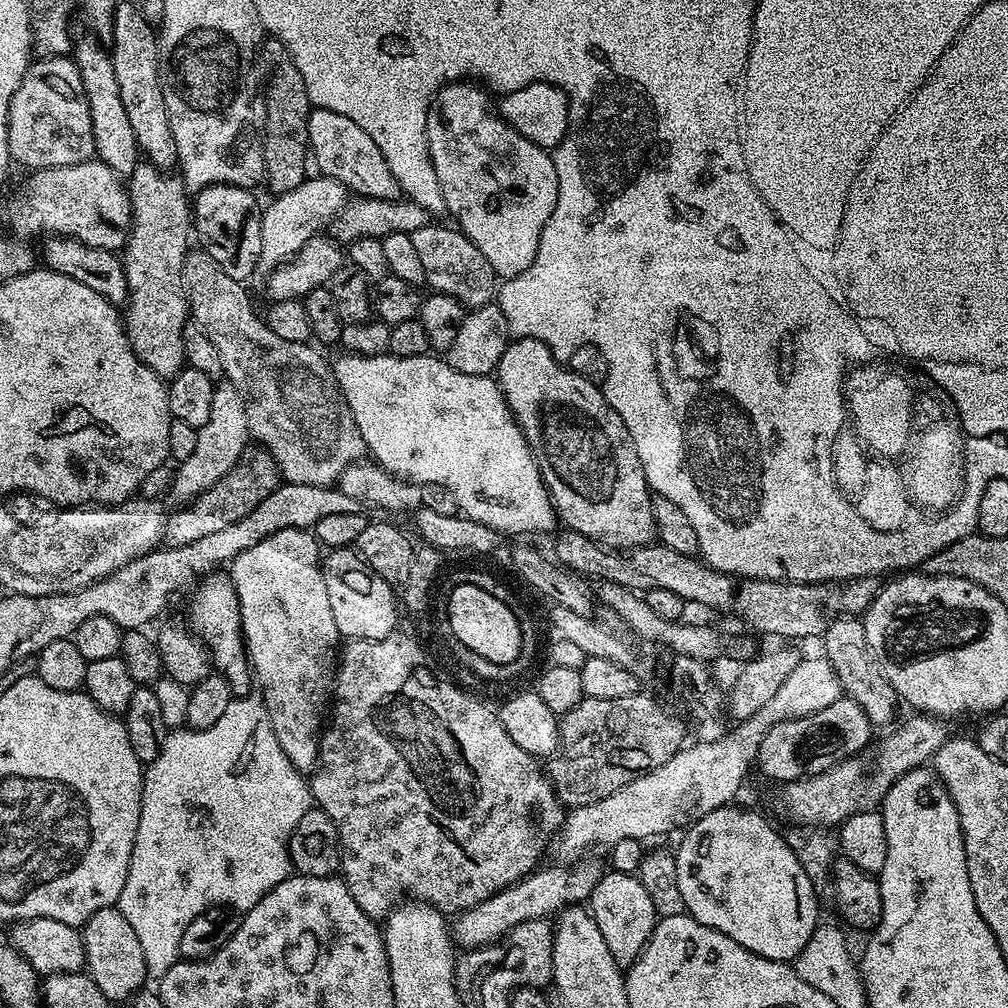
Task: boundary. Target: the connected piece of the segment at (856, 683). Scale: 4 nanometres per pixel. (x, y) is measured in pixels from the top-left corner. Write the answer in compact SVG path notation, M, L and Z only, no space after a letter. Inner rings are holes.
M859 617L836 619L824 632L822 643L823 653L834 666L847 697L862 706L874 726L888 723L895 716L898 706L900 707L900 699L893 684L886 678L882 664L866 642L863 621Z

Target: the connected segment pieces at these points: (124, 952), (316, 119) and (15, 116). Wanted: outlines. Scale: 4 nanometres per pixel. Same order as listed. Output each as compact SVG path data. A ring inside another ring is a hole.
M119 907L98 910L83 924L82 935L87 975L91 976L98 990L102 990L102 994L108 1001L116 1002L124 999L127 1001L145 987L144 980L149 979L146 970L146 954L142 954L138 934L134 934L134 929L130 927L130 922L126 922Z
M312 108L308 113L308 146L314 160L316 156L319 171L336 179L349 193L388 200L401 195L394 174L390 174L390 166L386 166L386 158L382 158L382 150L374 146L374 138L370 138L367 128L361 128L357 121L340 120L340 114L328 116L325 108Z
M67 55L49 56L40 58L37 64L35 61L29 67L12 101L8 103L8 145L13 161L17 165L25 164L28 170L70 166L93 159L96 148L94 134L91 132L90 106L83 92L82 78L72 58Z

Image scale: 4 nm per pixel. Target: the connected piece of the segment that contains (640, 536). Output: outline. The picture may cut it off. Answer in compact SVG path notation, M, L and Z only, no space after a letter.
M624 440L624 460L620 460L620 484L616 484L616 492L612 492L612 500L608 500L608 504L588 504L588 500L572 496L568 488L560 488L556 480L552 480L548 495L552 497L552 507L555 508L556 515L565 529L580 532L606 549L625 550L642 547L657 539L652 513L653 493L646 482L642 462L638 462L638 450L634 450L632 440Z

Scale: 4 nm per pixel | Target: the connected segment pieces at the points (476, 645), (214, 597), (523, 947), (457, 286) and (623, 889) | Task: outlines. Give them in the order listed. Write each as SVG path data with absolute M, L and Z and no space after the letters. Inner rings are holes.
M457 583L456 589L446 596L448 619L447 625L453 631L454 637L463 646L480 654L496 664L512 663L519 656L522 646L522 635L518 628L518 619L505 602L500 602L478 586Z
M220 574L203 577L202 583L191 593L192 605L188 608L188 616L192 619L191 627L208 649L211 667L224 677L231 688L231 695L239 698L253 691L254 675L244 643L244 627L240 621L240 602L236 599L236 587L232 585L231 575L216 575Z
M547 919L527 920L518 926L514 926L508 932L508 948L504 948L504 960L501 965L495 968L492 965L493 944L486 944L482 948L464 950L459 953L456 965L456 993L465 1006L472 1006L472 1003L484 1004L488 1000L486 991L496 980L504 976L512 976L521 972L524 975L523 983L528 986L544 986L552 980L552 934L553 925ZM512 948L520 952L517 964L512 963Z
M431 222L410 234L422 262L427 287L433 293L450 295L468 310L493 303L498 292L498 277L490 262L486 262L486 254L482 254L463 232L455 227L443 228L440 224L443 223Z
M605 871L592 891L590 911L594 922L598 922L598 930L602 930L602 939L606 941L616 965L621 970L631 968L648 945L658 923L654 902L650 902L650 894L646 894L646 886L642 886L639 875Z

